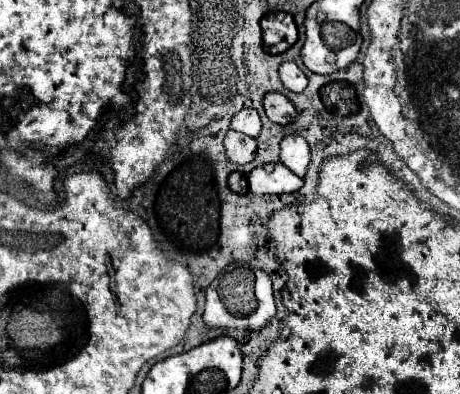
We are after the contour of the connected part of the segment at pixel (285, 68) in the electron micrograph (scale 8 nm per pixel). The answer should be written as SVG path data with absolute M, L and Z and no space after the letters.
M283 62L279 66L279 76L285 88L291 92L303 92L307 86L307 76L301 72L301 68L295 62Z

